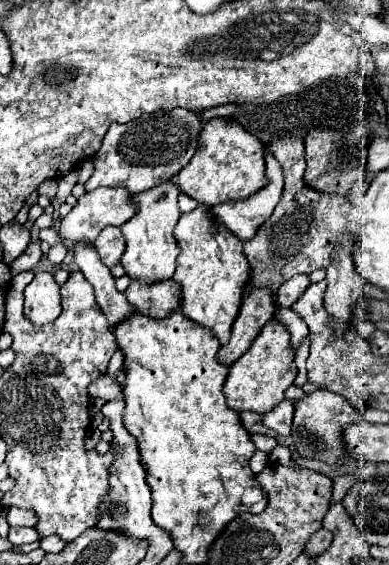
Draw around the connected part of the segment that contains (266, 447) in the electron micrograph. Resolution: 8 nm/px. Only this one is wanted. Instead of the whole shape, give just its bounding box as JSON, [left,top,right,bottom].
[253,436,277,454]

